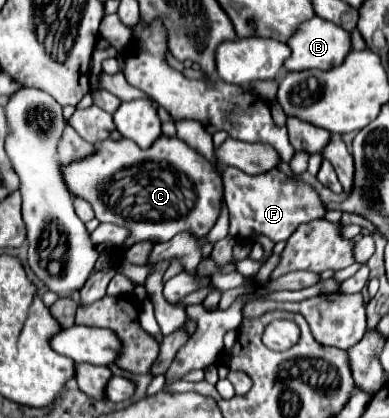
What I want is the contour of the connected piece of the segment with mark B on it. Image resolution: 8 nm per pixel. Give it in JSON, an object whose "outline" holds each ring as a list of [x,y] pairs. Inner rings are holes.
{"outline":[[[313,17],[311,21],[305,21],[299,25],[295,35],[291,35],[291,41],[287,41],[291,55],[283,63],[285,71],[307,71],[307,69],[333,69],[343,63],[347,53],[351,51],[351,37],[345,29],[339,29],[339,25],[333,25],[329,21],[323,21],[321,17]]]}

